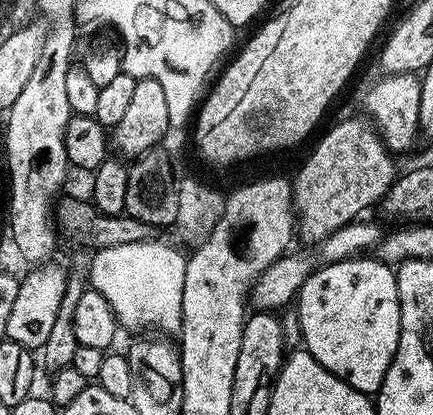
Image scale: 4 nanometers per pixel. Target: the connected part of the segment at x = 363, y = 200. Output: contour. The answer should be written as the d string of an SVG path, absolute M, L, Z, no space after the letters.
M346 118L336 123L318 142L306 162L301 166L293 185L293 207L299 217L309 214L309 219L300 220L299 231L306 234L310 246L315 246L338 230L341 226L357 219L366 208L377 205L386 190L390 188L398 175L393 155L385 147L377 129L369 122L360 118Z

